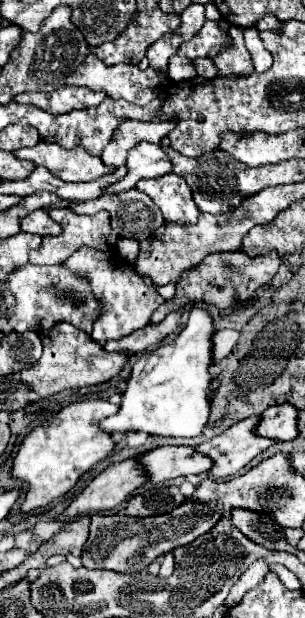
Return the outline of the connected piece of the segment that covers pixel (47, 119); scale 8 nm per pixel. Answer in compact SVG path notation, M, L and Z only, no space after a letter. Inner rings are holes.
M108 98L96 108L76 110L76 112L68 112L68 114L60 114L60 116L52 116L50 112L42 112L40 108L36 108L36 130L42 140L56 142L62 148L82 146L92 156L100 156L104 146L112 140L112 134L118 128L118 124L132 116L140 118L140 120L148 120L146 108L138 108L136 104L128 104L126 100L108 100Z

